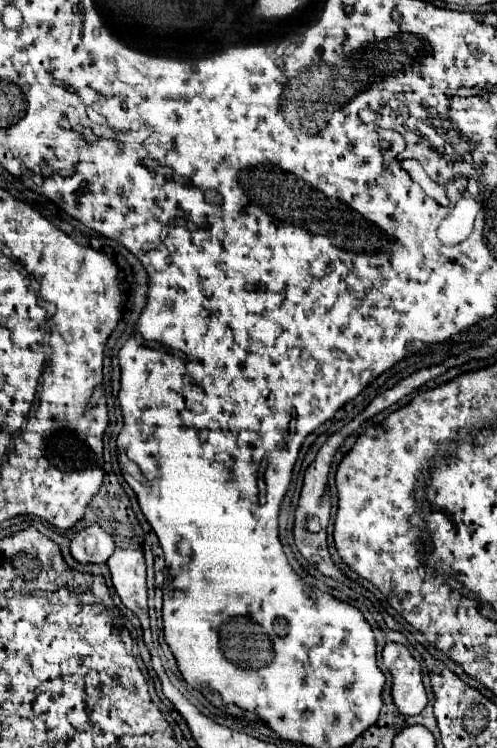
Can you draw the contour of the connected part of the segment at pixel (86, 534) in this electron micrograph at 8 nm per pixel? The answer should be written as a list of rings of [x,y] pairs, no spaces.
[[[96,523],[80,529],[70,541],[70,553],[78,563],[106,563],[114,549],[112,537]]]

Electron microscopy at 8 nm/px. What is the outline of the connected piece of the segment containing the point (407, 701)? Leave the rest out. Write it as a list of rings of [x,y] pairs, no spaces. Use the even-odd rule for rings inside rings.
[[[386,643],[382,651],[386,669],[392,673],[392,699],[404,715],[418,715],[428,703],[420,663],[400,643]]]

